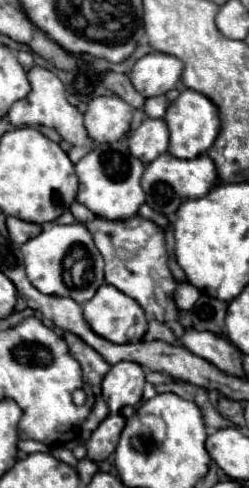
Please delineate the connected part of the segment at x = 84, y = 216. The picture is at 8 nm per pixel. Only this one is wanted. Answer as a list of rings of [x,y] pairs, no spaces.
[[[75,202],[75,204],[71,206],[71,212],[73,212],[73,216],[75,216],[79,222],[91,222],[91,220],[95,218],[95,214],[93,214],[91,210],[87,210],[85,206],[81,206],[79,202]]]

